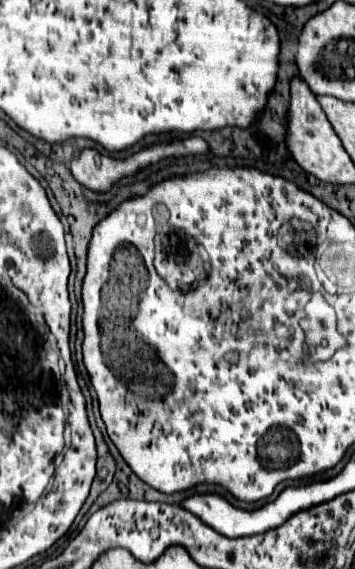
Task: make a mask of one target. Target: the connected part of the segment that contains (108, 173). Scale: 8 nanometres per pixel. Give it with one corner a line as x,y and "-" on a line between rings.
189,137
189,139
183,139
183,141
171,141
171,143
159,143
159,145
153,145
149,149
143,149
141,153
137,155
131,155
127,159
113,159
113,157
105,157
105,155
97,155
95,149
85,149
79,157
75,157
71,163
69,163
69,169
73,173
73,177
87,189
95,191
95,193
107,193
119,179
123,177
129,177
129,175
135,175
137,171
149,167
149,165
155,165
159,163
161,159
169,159
169,157
187,157
187,155
201,155
201,153
207,153
209,151
209,145
201,139
201,137

